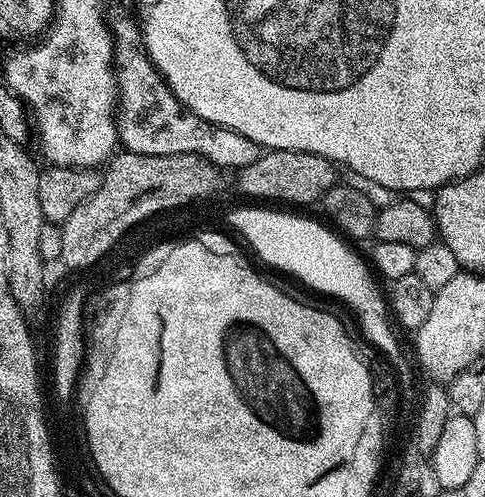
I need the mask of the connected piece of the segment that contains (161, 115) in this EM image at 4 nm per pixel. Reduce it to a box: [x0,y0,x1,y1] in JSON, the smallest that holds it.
[113,16,260,171]

